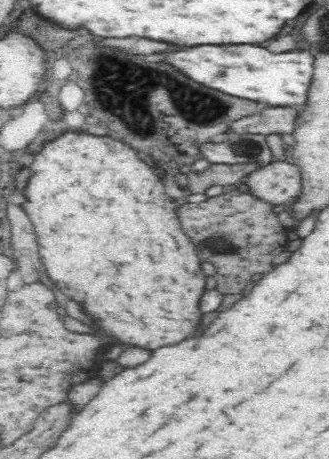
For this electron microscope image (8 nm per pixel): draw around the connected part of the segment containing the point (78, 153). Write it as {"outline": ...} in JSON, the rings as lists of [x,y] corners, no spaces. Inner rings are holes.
{"outline":[[[70,131],[62,132],[58,138],[52,139],[52,142],[47,141],[46,146],[34,155],[29,168],[31,175],[26,187],[22,190],[26,199],[23,208],[34,225],[43,272],[50,277],[56,288],[71,300],[78,302],[86,310],[86,314],[102,328],[102,332],[112,336],[113,342],[114,338],[120,345],[123,342],[124,348],[138,346],[138,348],[146,348],[146,350],[156,350],[156,348],[166,346],[166,344],[176,344],[176,342],[182,342],[186,338],[194,338],[196,328],[200,326],[200,318],[202,318],[202,312],[200,312],[198,306],[200,306],[200,298],[206,290],[204,288],[204,274],[200,270],[200,260],[196,256],[196,248],[194,248],[192,240],[188,236],[184,236],[179,218],[176,216],[178,203],[164,194],[162,180],[154,174],[154,170],[150,166],[146,166],[130,146],[126,146],[126,144],[122,144],[122,142],[110,138],[110,136],[74,134]],[[106,308],[132,308],[134,320],[132,322],[116,320],[106,312]]]}

